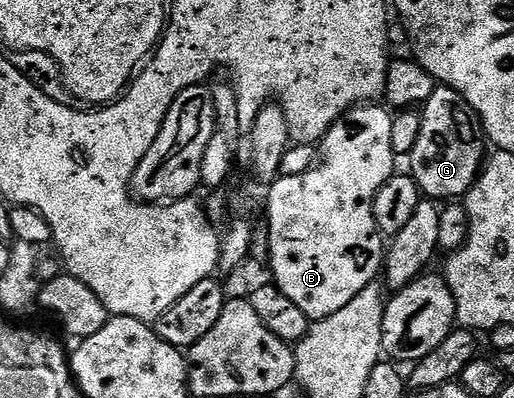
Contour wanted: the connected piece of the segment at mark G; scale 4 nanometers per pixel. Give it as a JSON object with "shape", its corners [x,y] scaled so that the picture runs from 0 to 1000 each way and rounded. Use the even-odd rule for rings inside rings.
{"shape":[[[860,211],[819,269],[819,342],[796,389],[796,435],[815,465],[817,490],[831,503],[899,500],[932,445],[944,415],[944,339],[932,296],[901,244]]]}

